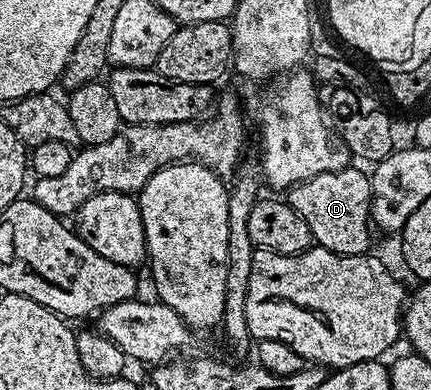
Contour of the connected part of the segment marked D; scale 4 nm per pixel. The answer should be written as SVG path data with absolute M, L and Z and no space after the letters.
M352 164L337 172L321 172L319 176L313 176L292 186L290 190L286 191L285 200L293 208L293 212L297 212L297 216L301 216L301 220L305 220L305 224L309 224L312 239L329 252L366 254L372 249L371 180L366 169Z

